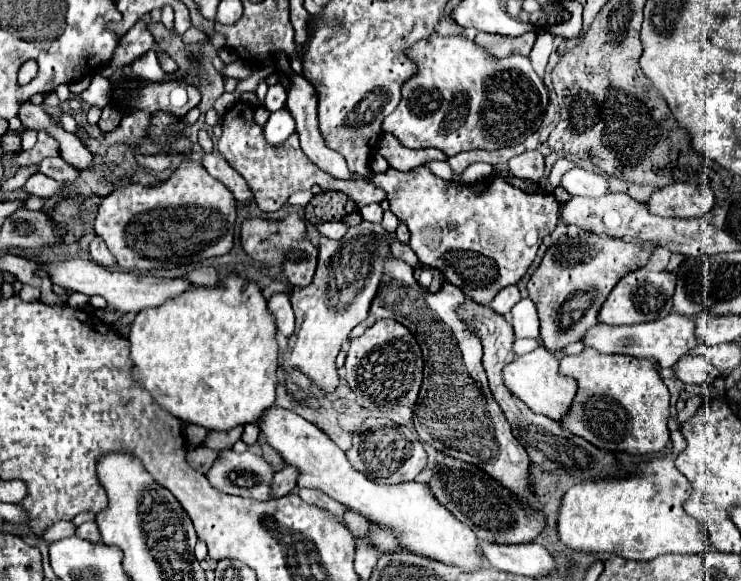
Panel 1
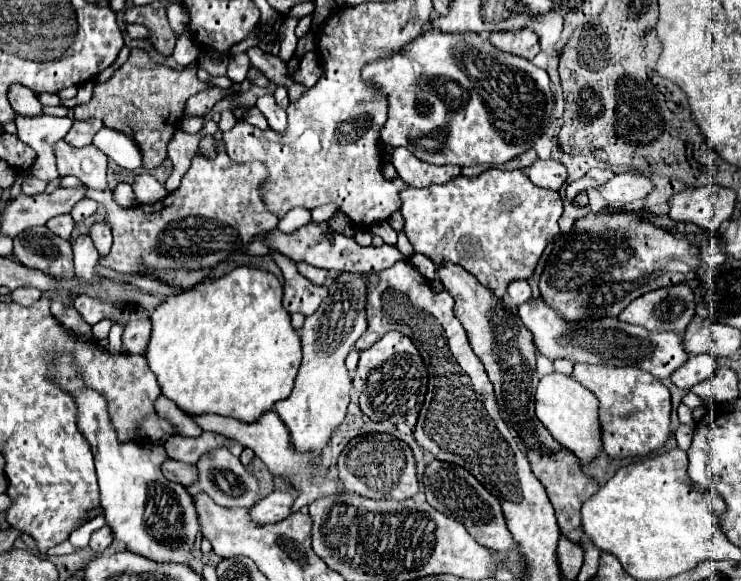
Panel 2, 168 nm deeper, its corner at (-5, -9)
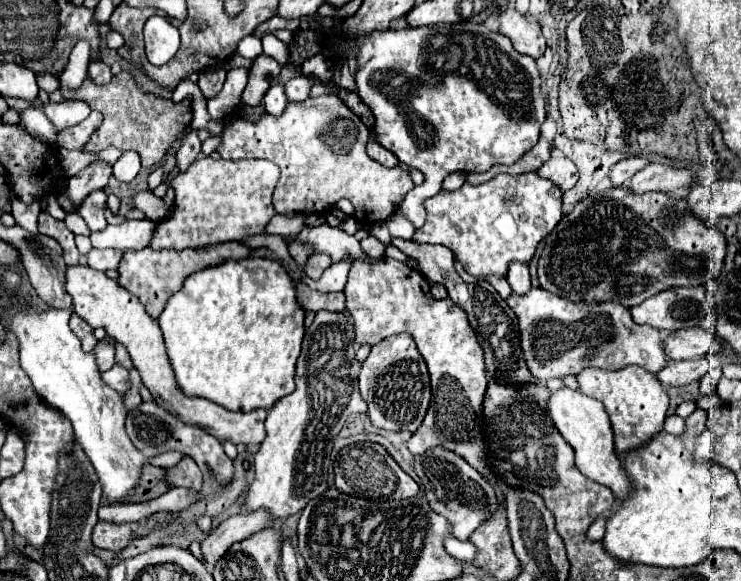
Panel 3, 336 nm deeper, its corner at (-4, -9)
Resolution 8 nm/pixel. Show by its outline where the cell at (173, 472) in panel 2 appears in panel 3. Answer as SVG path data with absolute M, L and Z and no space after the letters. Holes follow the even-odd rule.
M147 463L147 465L143 465L139 487L135 491L131 491L131 495L127 495L125 503L149 501L153 497L163 495L165 491L169 491L167 483L165 483L165 471L161 467L153 467Z

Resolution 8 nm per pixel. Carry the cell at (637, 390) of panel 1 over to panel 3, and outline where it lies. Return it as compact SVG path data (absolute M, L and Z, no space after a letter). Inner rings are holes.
M623 367L619 371L607 369L585 369L577 375L581 393L595 397L603 403L615 433L615 451L627 453L645 445L651 435L663 429L663 421L667 415L669 397L661 387L659 379L641 367Z

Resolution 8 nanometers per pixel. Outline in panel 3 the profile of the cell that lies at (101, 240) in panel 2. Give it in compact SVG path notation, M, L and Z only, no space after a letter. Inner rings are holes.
M99 189L93 191L91 195L87 195L87 199L83 199L83 203L79 205L79 215L87 221L91 231L101 231L107 227L107 219L105 219L105 205L107 205L107 191Z

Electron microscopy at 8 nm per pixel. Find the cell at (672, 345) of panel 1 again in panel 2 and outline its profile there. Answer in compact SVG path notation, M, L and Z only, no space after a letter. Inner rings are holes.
M530 299L518 307L518 315L526 329L534 335L538 353L548 359L570 359L572 363L598 363L598 365L632 365L652 373L658 379L670 377L680 365L688 361L684 341L674 331L650 333L642 327L622 323L618 319L596 319L586 323L564 323L556 311L552 311L542 299Z

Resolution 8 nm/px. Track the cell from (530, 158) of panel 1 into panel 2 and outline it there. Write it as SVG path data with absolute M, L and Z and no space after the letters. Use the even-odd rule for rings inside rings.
M536 159L536 163L532 163L532 167L524 169L524 173L536 187L554 189L554 191L558 191L560 185L566 181L564 165L558 161L552 161L552 159L548 159L548 161Z

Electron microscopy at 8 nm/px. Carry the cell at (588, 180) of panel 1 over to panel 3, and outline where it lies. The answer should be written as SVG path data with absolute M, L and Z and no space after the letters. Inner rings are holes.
M653 163L639 171L633 179L627 181L627 187L633 193L647 193L647 191L675 191L681 187L691 187L695 181L693 171L689 169L679 169L671 165L661 165Z

